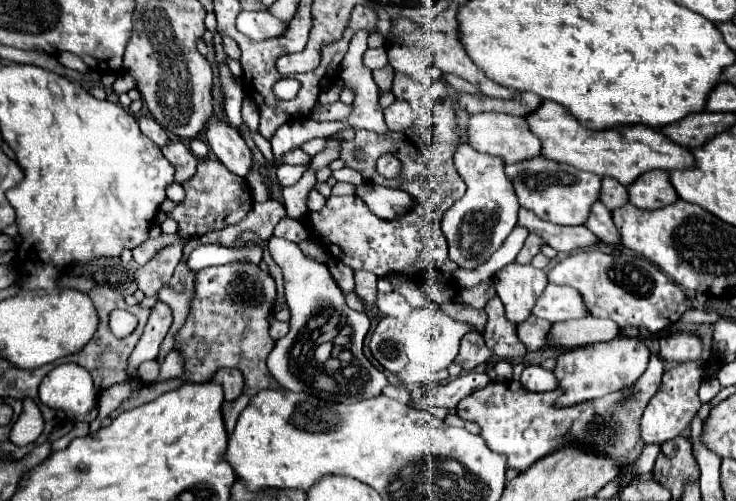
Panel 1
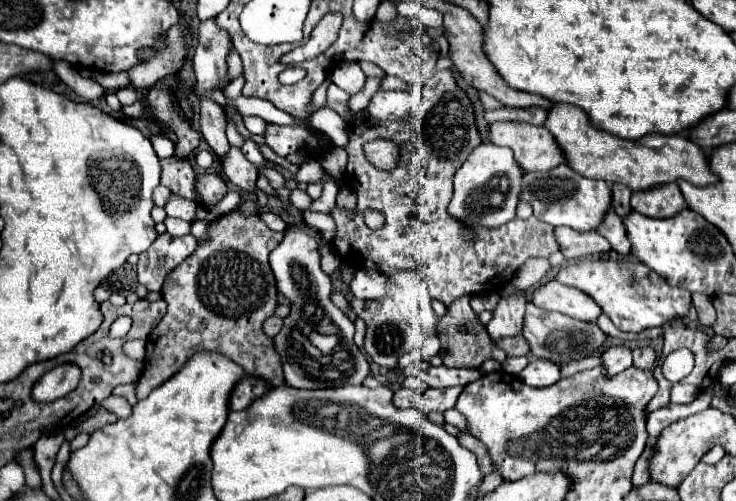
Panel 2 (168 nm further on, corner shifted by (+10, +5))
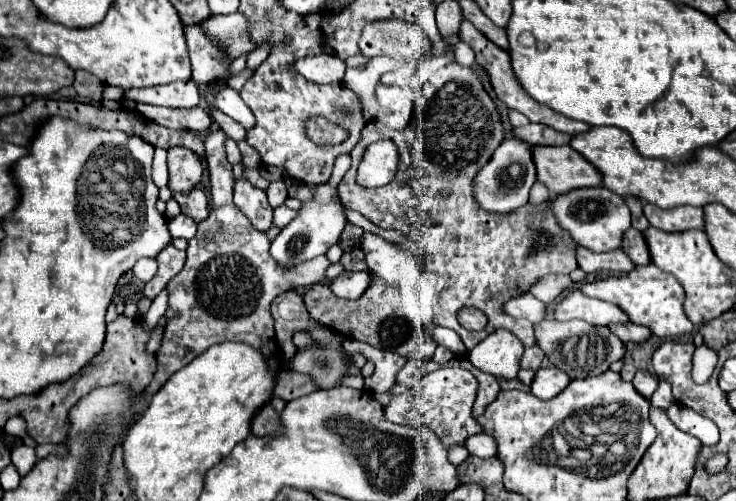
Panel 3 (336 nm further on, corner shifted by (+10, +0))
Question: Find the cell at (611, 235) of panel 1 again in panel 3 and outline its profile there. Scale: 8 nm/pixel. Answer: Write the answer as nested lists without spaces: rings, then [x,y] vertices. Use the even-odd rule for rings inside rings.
[[[628,228],[622,238],[622,250],[632,258],[634,264],[650,264],[650,254],[644,244],[644,238],[638,230]]]

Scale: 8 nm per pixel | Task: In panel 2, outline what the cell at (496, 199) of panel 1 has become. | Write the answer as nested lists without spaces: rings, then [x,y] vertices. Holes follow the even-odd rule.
[[[482,143],[470,153],[454,177],[454,199],[450,203],[450,213],[468,225],[504,225],[516,217],[516,205],[522,193],[522,177],[524,171],[516,163],[510,147]]]

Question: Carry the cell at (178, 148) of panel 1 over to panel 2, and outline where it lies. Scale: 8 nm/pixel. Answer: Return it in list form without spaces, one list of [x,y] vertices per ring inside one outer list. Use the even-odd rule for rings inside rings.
[[[176,157],[162,161],[162,185],[184,199],[200,203],[196,193],[196,173],[188,161],[176,161]]]

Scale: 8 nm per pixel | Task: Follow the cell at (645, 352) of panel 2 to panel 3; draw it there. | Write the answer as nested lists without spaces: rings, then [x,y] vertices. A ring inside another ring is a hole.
[[[638,370],[636,376],[634,376],[634,380],[632,380],[632,384],[634,384],[634,388],[636,388],[642,396],[650,398],[650,396],[654,394],[654,390],[658,388],[658,378],[652,376],[652,374],[646,372],[646,370]]]

